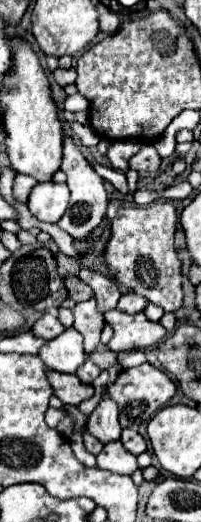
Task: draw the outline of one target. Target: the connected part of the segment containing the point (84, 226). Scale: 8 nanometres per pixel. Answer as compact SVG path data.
M64 138L64 160L62 160L60 170L64 170L66 176L68 176L68 188L72 192L72 196L70 196L70 206L68 206L66 214L60 218L58 226L62 230L66 230L74 240L86 242L90 238L90 234L106 218L108 194L104 190L104 180L92 170L92 166L86 162L84 154L80 152L80 148L70 138Z

